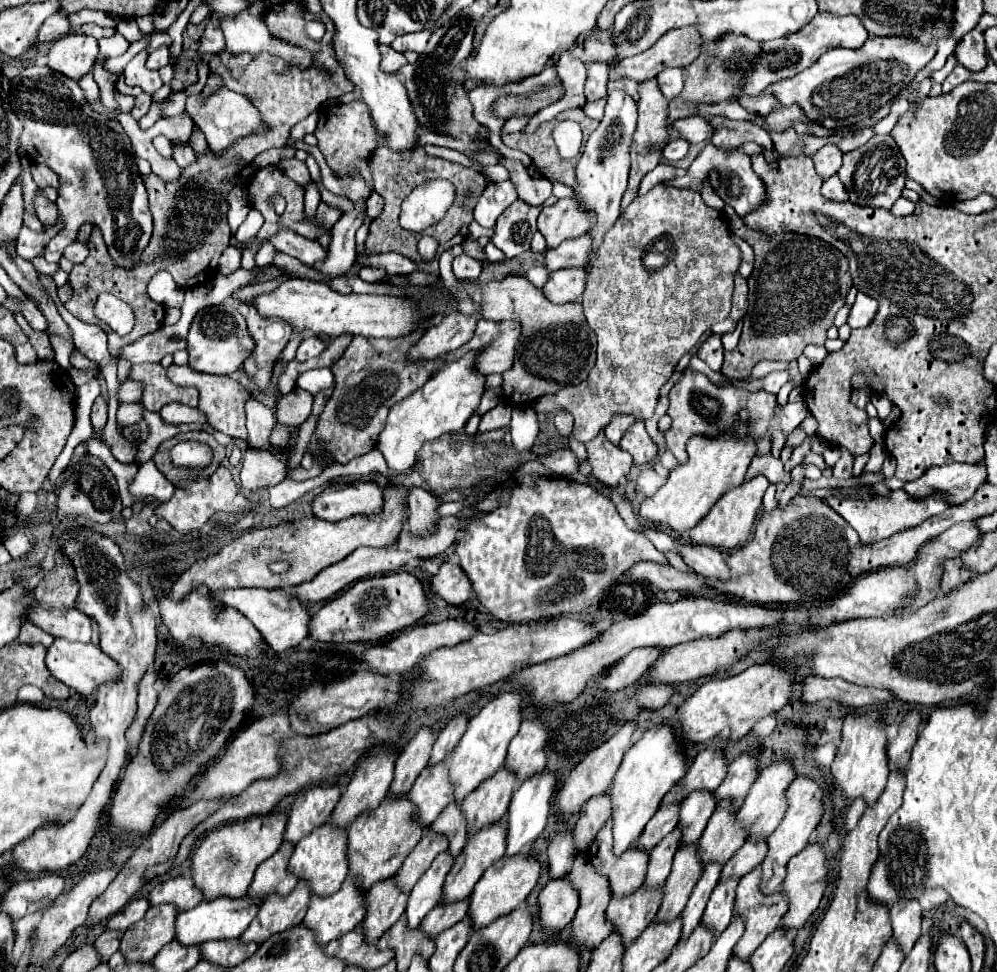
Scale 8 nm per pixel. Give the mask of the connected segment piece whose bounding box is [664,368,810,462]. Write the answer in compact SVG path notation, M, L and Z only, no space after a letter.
M686 368L680 376L680 380L672 386L670 394L668 394L668 400L670 400L670 406L668 406L668 416L672 418L672 426L664 432L664 438L666 438L666 446L668 450L676 456L678 462L686 462L686 442L692 434L722 434L722 432L738 432L738 428L742 428L738 424L738 418L736 418L736 412L740 408L748 408L750 410L750 432L752 436L756 438L756 444L758 444L758 452L756 454L768 454L770 452L770 440L766 436L766 430L768 430L768 424L770 424L770 418L778 412L780 416L780 424L782 424L782 432L788 436L806 416L810 416L810 410L808 406L804 406L804 401L800 400L792 404L786 404L784 408L778 410L776 406L776 396L774 394L768 394L768 392L748 392L748 390L738 390L738 388L720 388L720 386L714 386L708 376L700 374L700 372L694 372L692 368Z

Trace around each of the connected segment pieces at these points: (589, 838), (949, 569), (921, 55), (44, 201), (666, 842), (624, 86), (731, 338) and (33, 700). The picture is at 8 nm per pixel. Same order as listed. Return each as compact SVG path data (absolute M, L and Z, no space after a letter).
M608 792L590 798L584 804L584 810L574 826L574 840L578 850L586 850L594 842L596 832L610 818L610 812L612 812L612 804L608 802Z
M948 560L948 562L942 562L942 568L944 568L944 574L942 574L942 590L948 594L954 586L960 586L964 582L970 580L970 570L966 566L962 566L958 560Z
M874 36L864 42L862 48L846 50L832 48L818 58L804 72L772 84L762 94L772 94L782 106L796 104L808 120L824 128L840 128L868 118L880 106L890 102L902 88L906 88L914 76L934 58L936 44L922 44L916 38L896 38L896 36Z
M38 188L38 192L36 192L34 202L36 202L36 216L38 216L38 220L40 220L42 224L46 224L46 222L52 224L52 222L56 222L58 208L56 208L54 202L50 202L50 200L42 194L40 188Z
M676 828L660 842L660 846L656 846L656 850L650 852L650 864L648 864L648 874L644 882L646 886L664 884L664 880L670 874L674 854L676 854Z
M622 78L622 80L616 80L616 82L612 82L612 84L608 84L608 90L622 90L622 92L626 92L630 98L634 98L636 102L638 102L638 84L634 82L634 80L626 80L626 78Z
M741 320L737 323L733 332L725 334L721 337L724 350L734 350L734 348L736 348L742 333L742 326L743 322Z
M22 686L18 690L18 702L28 702L28 704L40 704L44 700L44 692L36 690L34 686Z

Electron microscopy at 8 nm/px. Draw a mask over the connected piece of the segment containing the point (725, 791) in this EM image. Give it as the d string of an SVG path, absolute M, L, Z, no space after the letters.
M740 754L730 766L724 782L718 786L714 796L718 800L732 798L732 810L740 808L740 802L744 802L752 782L758 778L758 762L752 754Z

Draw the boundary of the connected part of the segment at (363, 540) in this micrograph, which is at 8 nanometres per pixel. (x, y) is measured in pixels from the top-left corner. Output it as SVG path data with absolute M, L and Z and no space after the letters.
M390 482L384 488L384 506L380 514L356 514L352 518L340 522L326 522L318 518L298 518L292 522L282 522L278 526L268 526L262 530L250 530L240 538L226 544L218 554L208 556L206 560L198 560L192 564L180 580L172 586L170 596L180 600L198 584L206 584L210 590L220 588L282 588L282 574L272 574L268 564L278 560L288 560L290 568L284 572L284 588L302 584L312 580L320 570L344 560L360 546L368 548L382 548L392 542L402 532L404 516L406 516L406 502L408 502L408 488L402 484Z

